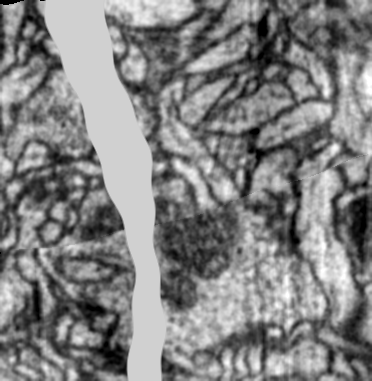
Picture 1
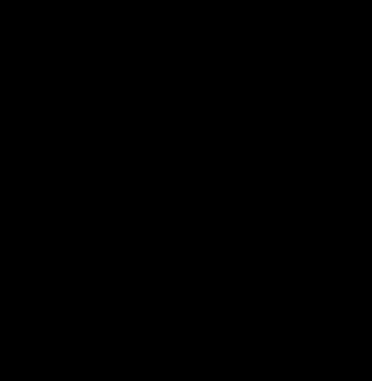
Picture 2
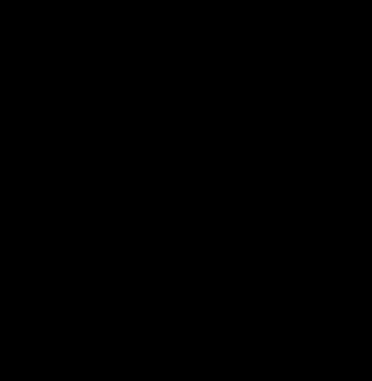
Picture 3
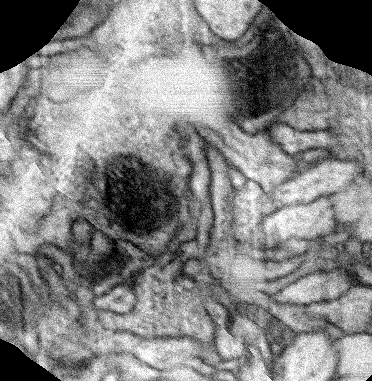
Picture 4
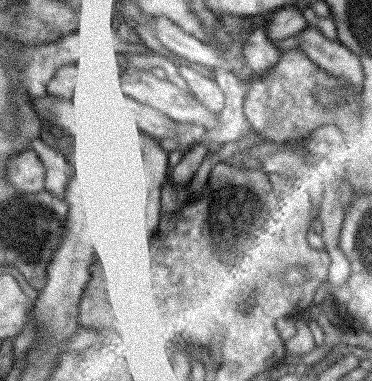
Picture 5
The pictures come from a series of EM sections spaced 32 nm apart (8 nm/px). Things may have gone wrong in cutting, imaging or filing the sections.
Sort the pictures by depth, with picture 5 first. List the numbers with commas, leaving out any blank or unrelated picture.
5, 1, 4

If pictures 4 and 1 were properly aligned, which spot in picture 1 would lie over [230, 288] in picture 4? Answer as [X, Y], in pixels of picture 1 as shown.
[165, 109]

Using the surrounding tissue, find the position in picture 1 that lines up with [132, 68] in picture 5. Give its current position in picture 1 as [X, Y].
[275, 81]

